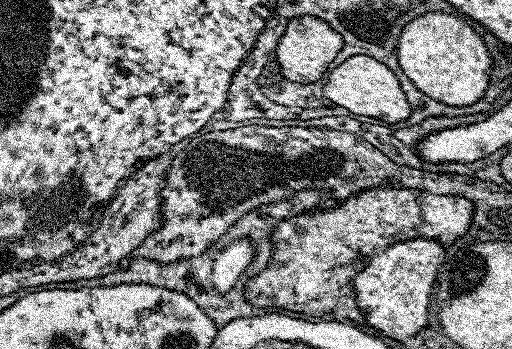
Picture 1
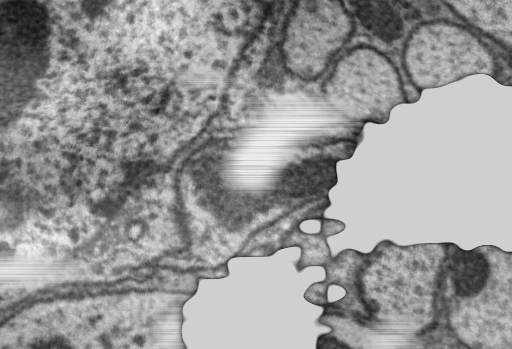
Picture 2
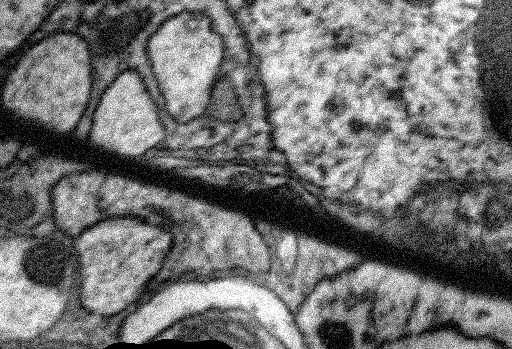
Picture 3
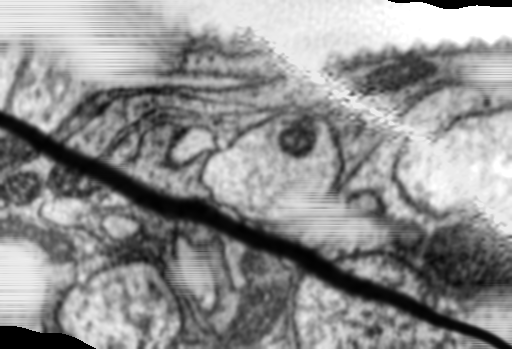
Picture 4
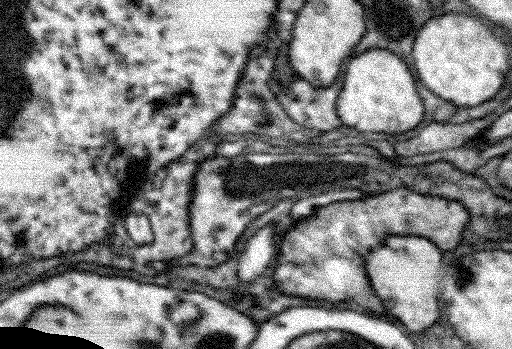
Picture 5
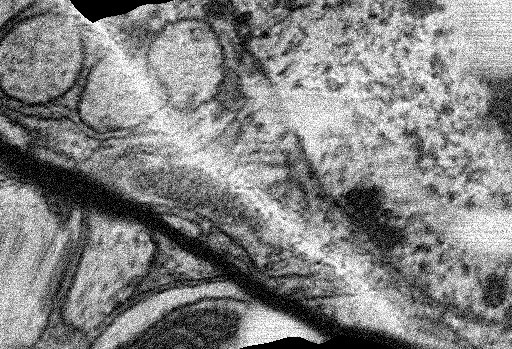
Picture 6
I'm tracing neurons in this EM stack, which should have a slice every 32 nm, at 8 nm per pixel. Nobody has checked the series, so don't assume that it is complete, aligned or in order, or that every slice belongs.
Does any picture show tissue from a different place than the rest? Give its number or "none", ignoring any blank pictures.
4

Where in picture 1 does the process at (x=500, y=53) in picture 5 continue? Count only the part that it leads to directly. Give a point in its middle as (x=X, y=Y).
(x=442, y=57)

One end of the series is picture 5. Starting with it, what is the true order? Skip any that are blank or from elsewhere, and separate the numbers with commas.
5, 6, 2, 1, 3

